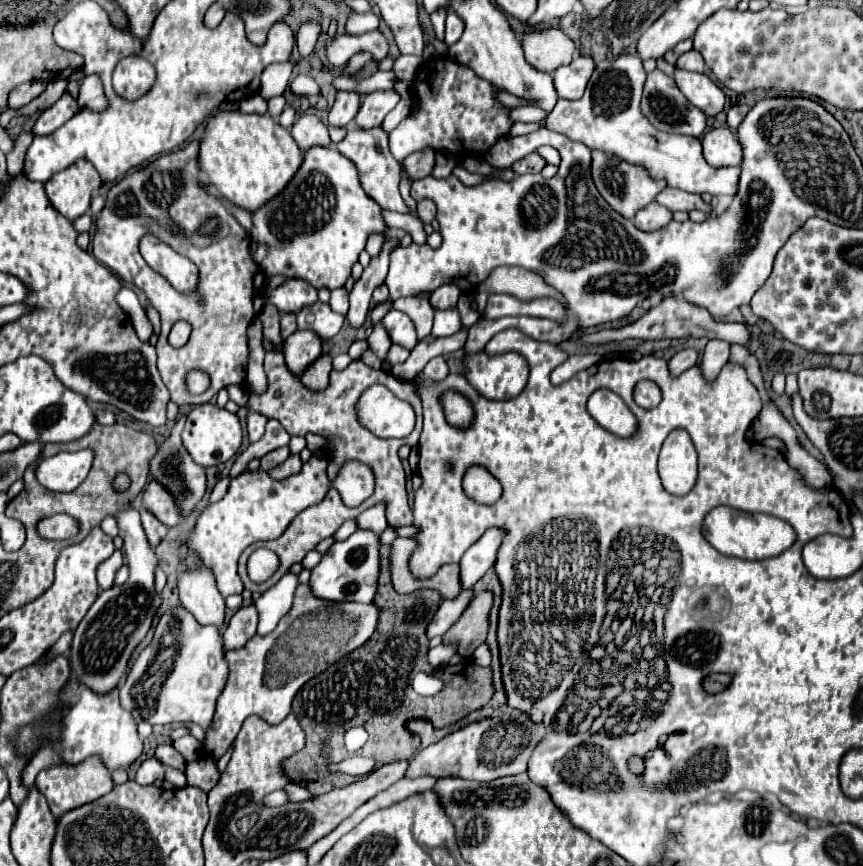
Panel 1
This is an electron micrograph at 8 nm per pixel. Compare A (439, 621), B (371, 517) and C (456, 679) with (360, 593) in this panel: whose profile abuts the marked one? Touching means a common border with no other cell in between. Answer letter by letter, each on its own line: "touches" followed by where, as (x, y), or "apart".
A: apart
B: touches (369, 529)
C: touches (379, 574)

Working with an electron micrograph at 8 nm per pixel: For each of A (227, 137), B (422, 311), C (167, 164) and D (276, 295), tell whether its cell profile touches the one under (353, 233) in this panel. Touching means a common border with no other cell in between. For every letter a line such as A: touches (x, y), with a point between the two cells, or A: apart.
A: touches (284, 188)
B: apart
C: touches (262, 270)
D: touches (304, 281)

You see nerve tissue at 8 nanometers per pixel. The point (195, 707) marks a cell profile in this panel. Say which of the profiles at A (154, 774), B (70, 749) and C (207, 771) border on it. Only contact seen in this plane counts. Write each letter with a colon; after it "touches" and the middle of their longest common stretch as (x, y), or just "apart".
A: apart
B: touches (124, 708)
C: apart

